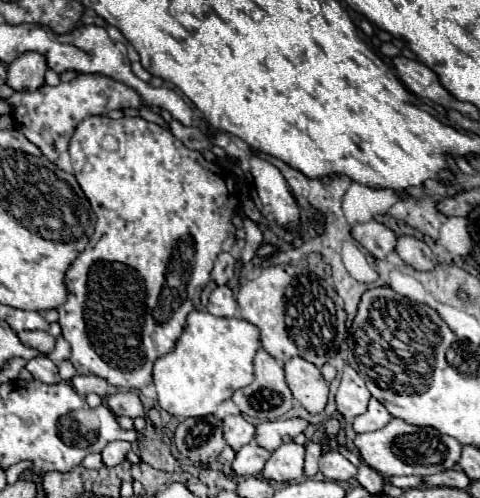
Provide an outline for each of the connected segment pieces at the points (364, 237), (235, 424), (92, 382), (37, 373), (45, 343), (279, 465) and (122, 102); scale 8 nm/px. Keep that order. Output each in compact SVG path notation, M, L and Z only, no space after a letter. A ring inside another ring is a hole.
M371 220L371 222L357 222L351 226L351 236L375 258L383 260L389 252L395 250L397 236L387 226Z
M233 414L223 420L223 434L227 444L233 450L239 450L241 446L249 444L255 438L255 426L247 422L241 414Z
M75 376L75 378L71 380L71 384L73 384L73 388L75 388L81 396L85 396L85 394L89 394L89 392L99 394L101 398L105 398L105 396L109 396L109 394L117 394L117 388L111 386L107 380L103 380L103 378L99 378L99 376Z
M33 358L33 360L29 360L27 362L27 370L39 382L45 382L45 384L61 384L61 378L57 374L57 366L49 358Z
M17 332L17 336L25 346L35 348L43 354L49 354L55 348L55 338L49 332Z
M287 442L277 448L263 468L263 476L273 482L291 482L303 476L305 446Z
M79 74L67 84L59 86L47 86L43 84L35 92L15 92L7 102L15 108L15 120L19 124L19 130L33 142L37 144L43 154L53 162L61 152L69 148L69 138L83 118L104 114L107 111L109 102L109 112L111 110L121 110L121 108L137 108L141 106L141 98L137 98L137 92L121 82L114 81L99 74ZM69 86L69 90L67 90ZM107 95L113 95L109 98Z

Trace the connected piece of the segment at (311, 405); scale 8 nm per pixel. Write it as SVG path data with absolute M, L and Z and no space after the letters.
M295 356L285 362L285 378L293 392L293 398L303 404L311 414L317 414L325 408L329 386L315 364Z

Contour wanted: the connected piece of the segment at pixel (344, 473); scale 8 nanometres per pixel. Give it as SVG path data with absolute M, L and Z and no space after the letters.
M337 450L323 454L323 458L319 460L319 470L327 480L335 480L335 482L343 482L357 476L357 468Z

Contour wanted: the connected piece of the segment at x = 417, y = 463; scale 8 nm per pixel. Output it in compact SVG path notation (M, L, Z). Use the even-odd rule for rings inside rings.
M391 418L391 422L381 430L357 434L355 446L365 464L383 476L431 476L443 470L451 470L461 456L461 444L455 438L437 432L435 428L407 424L401 418Z

